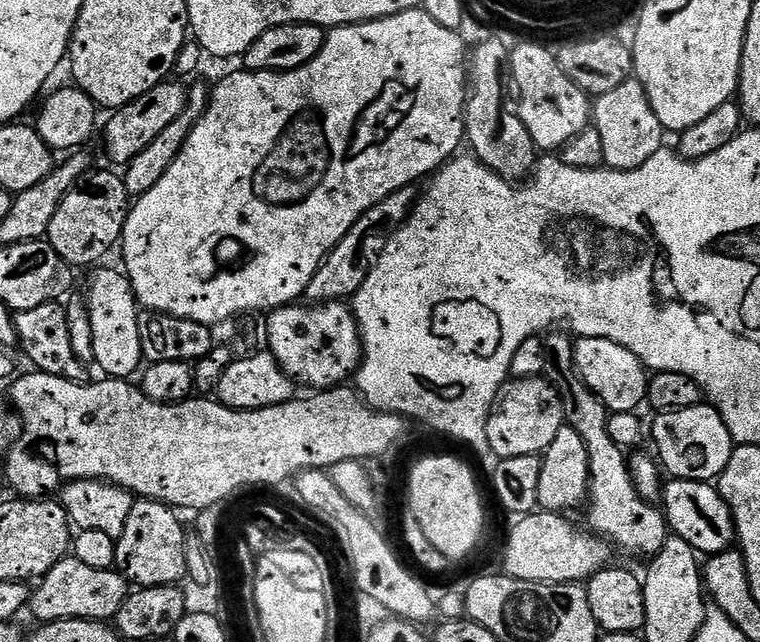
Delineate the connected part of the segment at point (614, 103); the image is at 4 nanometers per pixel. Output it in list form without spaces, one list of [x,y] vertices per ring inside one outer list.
[[[629,78],[622,82],[622,86],[614,86],[614,90],[595,97],[594,126],[598,134],[602,134],[604,164],[618,172],[629,172],[642,166],[642,162],[661,151],[663,144],[660,143],[666,137],[666,129],[658,122],[658,114],[654,114],[646,90],[635,78]]]

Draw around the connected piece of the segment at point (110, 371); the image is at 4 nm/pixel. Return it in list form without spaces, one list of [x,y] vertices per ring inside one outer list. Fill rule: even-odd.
[[[119,267],[95,269],[88,284],[86,307],[94,330],[94,364],[108,378],[128,378],[142,364],[142,346],[138,338],[138,301],[127,275]],[[140,364],[140,365],[139,365]]]

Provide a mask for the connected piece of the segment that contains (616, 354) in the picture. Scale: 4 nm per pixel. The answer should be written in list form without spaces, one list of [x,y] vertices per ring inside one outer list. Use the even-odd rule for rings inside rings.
[[[579,337],[572,345],[572,366],[579,383],[588,387],[600,401],[607,406],[609,413],[636,412],[639,404],[645,403],[648,394],[649,373],[646,371],[639,358],[626,346],[606,338]]]

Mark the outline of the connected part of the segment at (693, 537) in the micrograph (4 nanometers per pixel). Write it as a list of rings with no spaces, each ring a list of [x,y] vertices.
[[[672,478],[663,485],[663,500],[662,511],[671,535],[682,538],[682,542],[690,542],[696,553],[705,557],[716,556],[719,552],[729,551],[737,543],[732,511],[720,497],[720,489],[715,483]]]

